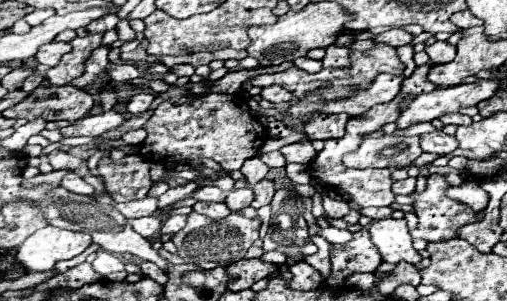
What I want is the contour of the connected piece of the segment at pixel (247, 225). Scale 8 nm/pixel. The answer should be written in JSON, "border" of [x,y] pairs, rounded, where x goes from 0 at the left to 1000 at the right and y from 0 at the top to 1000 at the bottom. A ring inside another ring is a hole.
{"border":[[[375,708],[367,721],[367,754],[339,781],[339,807],[347,814],[351,847],[367,874],[383,874],[398,894],[410,894],[410,874],[426,874],[426,880],[446,887],[446,880],[454,880],[485,847],[485,834],[497,821],[497,807],[513,787],[509,781],[513,748],[517,748],[513,728],[489,728],[473,708],[454,708],[438,734],[422,734],[414,721]]]}

